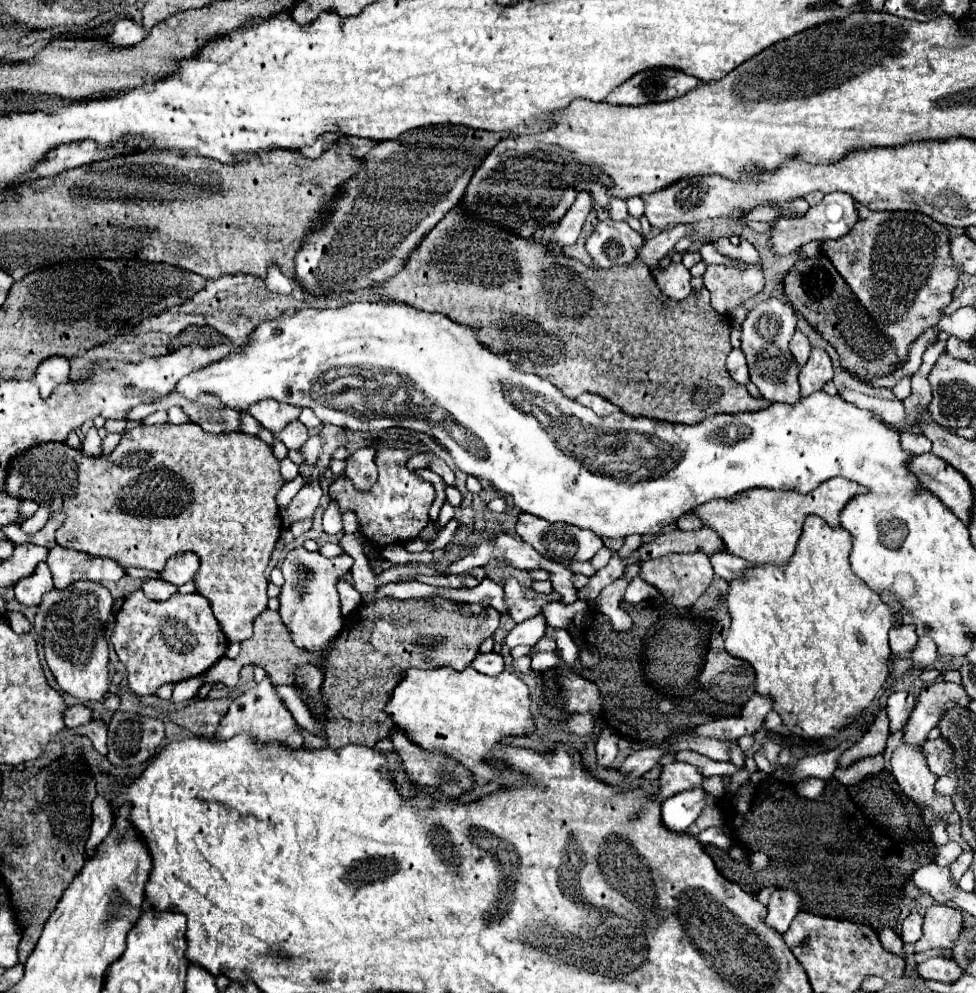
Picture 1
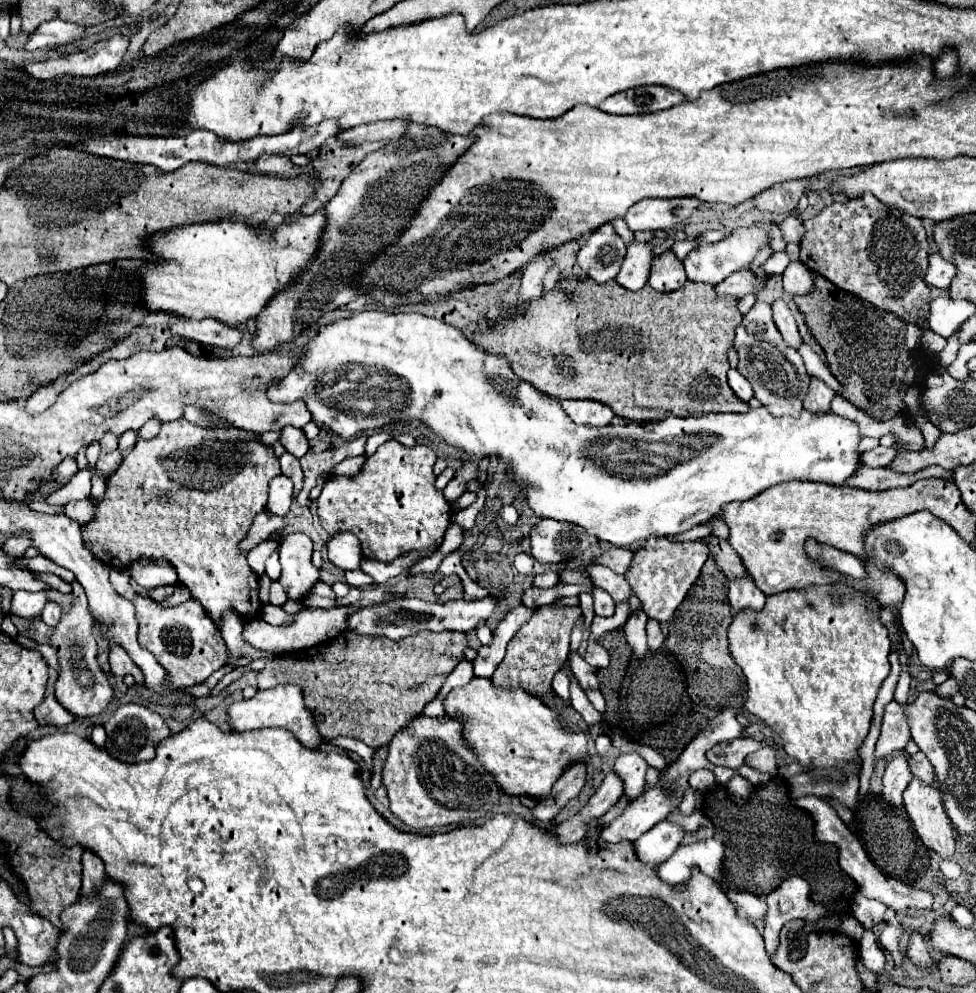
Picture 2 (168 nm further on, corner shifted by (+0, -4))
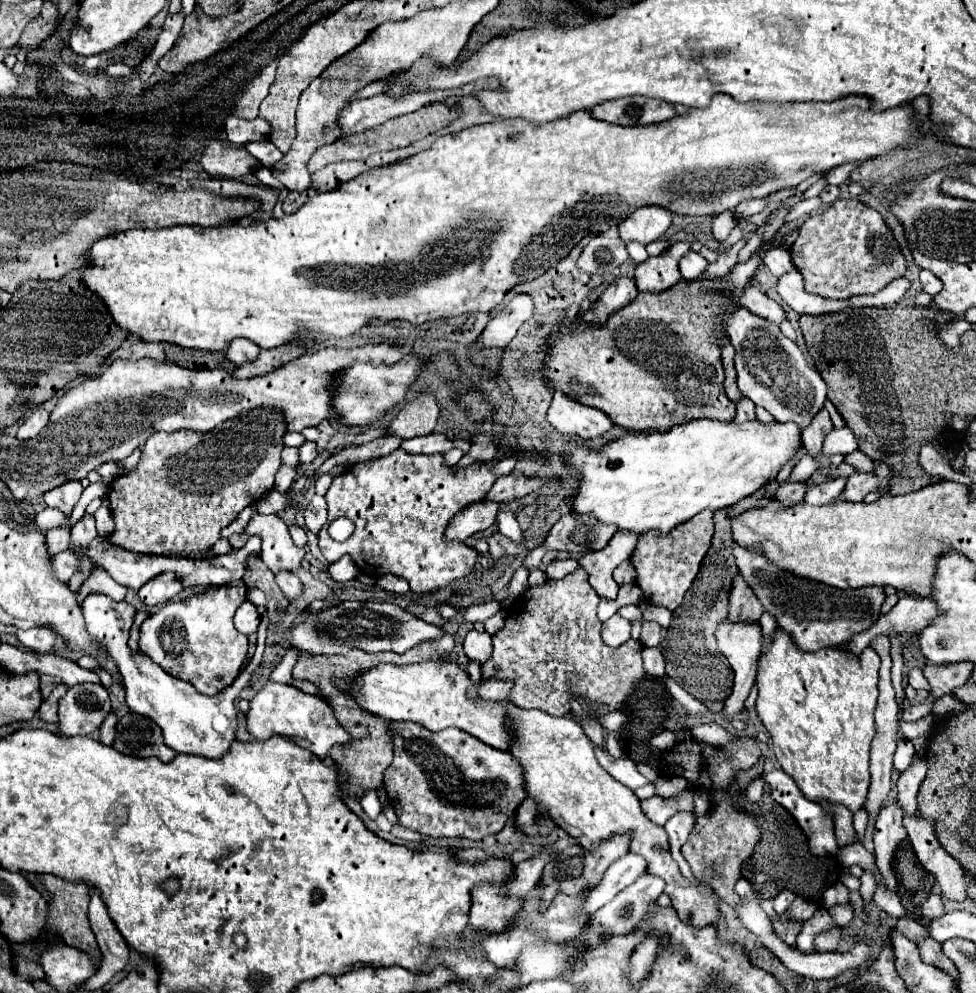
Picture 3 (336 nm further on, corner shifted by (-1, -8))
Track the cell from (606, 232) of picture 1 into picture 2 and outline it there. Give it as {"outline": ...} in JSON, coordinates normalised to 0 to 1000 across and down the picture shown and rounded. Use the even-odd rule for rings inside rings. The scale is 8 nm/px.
{"outline":[[[623,224],[602,238],[600,246],[592,254],[592,266],[607,282],[617,286],[631,280],[639,258],[641,246]]]}

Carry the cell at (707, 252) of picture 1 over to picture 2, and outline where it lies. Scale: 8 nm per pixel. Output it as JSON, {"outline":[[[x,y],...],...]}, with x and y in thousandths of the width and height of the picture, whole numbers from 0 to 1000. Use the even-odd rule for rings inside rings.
{"outline":[[[797,254],[797,256],[791,256],[791,258],[783,264],[781,270],[787,277],[801,276],[807,266],[809,266],[809,262],[807,262],[805,254]]]}

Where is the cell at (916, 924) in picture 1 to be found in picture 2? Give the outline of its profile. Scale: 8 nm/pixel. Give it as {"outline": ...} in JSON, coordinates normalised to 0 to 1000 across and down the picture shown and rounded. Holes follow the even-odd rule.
{"outline":[[[934,939],[932,945],[930,945],[930,963],[934,965],[936,971],[941,973],[953,973],[955,967],[951,963],[951,951],[949,951],[949,945],[943,943],[943,939]]]}

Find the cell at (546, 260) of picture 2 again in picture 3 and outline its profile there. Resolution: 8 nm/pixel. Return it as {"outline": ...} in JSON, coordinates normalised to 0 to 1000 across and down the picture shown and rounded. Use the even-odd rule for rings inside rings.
{"outline":[[[540,296],[528,298],[493,334],[489,346],[493,350],[517,350],[530,336],[532,328],[546,318],[546,302]]]}

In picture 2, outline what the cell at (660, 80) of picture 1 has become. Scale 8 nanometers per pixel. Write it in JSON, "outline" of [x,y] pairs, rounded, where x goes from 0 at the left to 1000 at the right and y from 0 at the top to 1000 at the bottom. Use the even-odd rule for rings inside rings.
{"outline":[[[656,87],[621,99],[613,109],[623,115],[660,115],[674,113],[701,103],[701,95],[680,87]]]}

